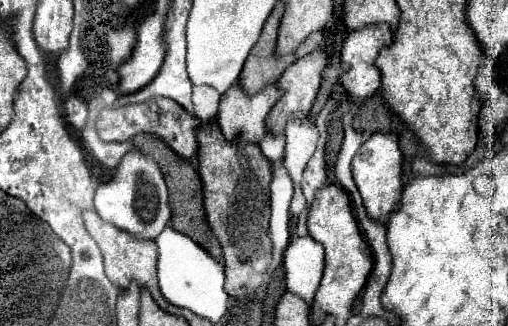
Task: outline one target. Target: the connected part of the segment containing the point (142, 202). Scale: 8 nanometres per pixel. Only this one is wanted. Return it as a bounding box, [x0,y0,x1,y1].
[94,149,170,239]

